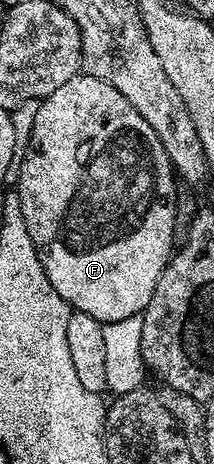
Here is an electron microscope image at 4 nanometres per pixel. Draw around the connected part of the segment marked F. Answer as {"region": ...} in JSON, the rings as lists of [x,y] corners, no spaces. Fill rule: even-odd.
{"region":[[[78,73],[73,79],[66,81],[66,85],[58,85],[58,89],[54,89],[54,93],[50,93],[45,99],[39,100],[37,107],[40,108],[37,109],[36,115],[33,114],[31,116],[32,132],[30,133],[28,148],[22,152],[22,158],[18,163],[18,171],[20,167],[20,191],[18,191],[18,198],[22,201],[22,217],[26,221],[26,233],[30,233],[30,241],[34,241],[34,249],[38,253],[38,261],[42,261],[42,269],[46,269],[46,277],[50,277],[50,285],[54,285],[54,289],[58,289],[58,297],[62,297],[73,311],[86,313],[103,324],[122,321],[125,317],[143,315],[144,310],[150,305],[150,297],[154,297],[154,289],[162,277],[164,268],[168,266],[168,261],[174,254],[171,234],[173,232],[178,179],[172,170],[172,163],[168,159],[166,149],[162,149],[162,141],[158,141],[158,133],[154,133],[154,129],[150,129],[148,122],[142,118],[142,113],[138,113],[138,109],[134,109],[134,105],[130,105],[130,101],[126,101],[126,97],[122,97],[122,93],[118,93],[118,89],[114,89],[114,85],[106,85],[106,81],[83,73]]]}

